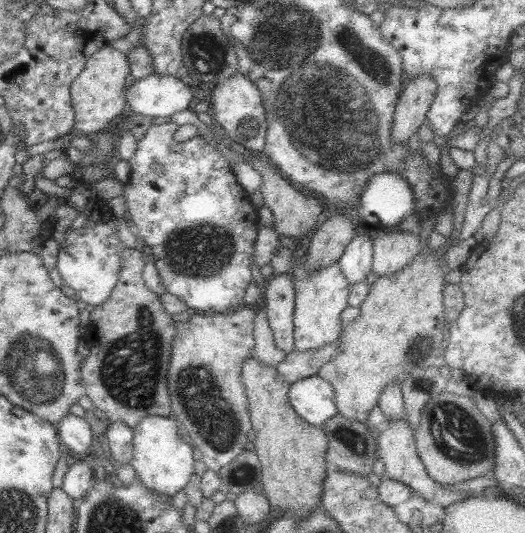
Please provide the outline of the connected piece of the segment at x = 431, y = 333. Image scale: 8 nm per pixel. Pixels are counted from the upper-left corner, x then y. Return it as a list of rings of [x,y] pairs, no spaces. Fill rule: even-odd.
[[[422,250],[420,253],[416,254],[416,257],[407,266],[404,266],[396,273],[389,276],[377,276],[375,283],[370,286],[369,294],[360,306],[360,315],[355,318],[349,326],[345,326],[343,329],[342,335],[339,339],[340,352],[338,352],[337,356],[327,362],[325,366],[322,366],[317,374],[322,379],[327,379],[327,382],[329,382],[329,384],[331,384],[334,388],[336,394],[334,400],[336,401],[336,407],[339,415],[346,416],[347,419],[365,423],[369,416],[369,412],[371,412],[373,407],[378,404],[381,391],[383,391],[387,385],[390,385],[391,383],[401,384],[410,375],[410,372],[416,370],[417,367],[427,368],[445,365],[444,352],[448,343],[447,338],[445,338],[445,334],[447,334],[448,329],[446,316],[444,315],[443,302],[444,284],[446,283],[444,277],[445,273],[446,270],[442,266],[442,263],[438,260],[437,256],[433,254],[423,254]]]

